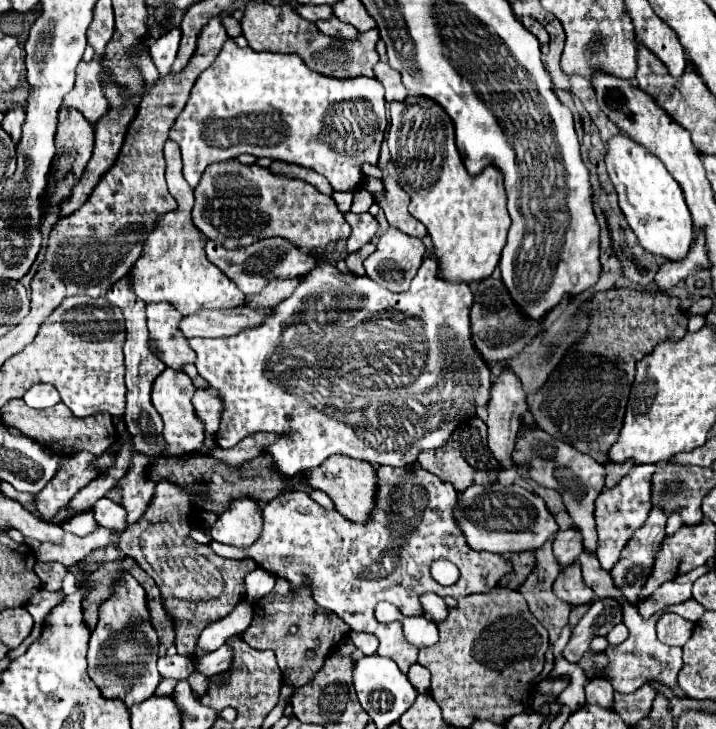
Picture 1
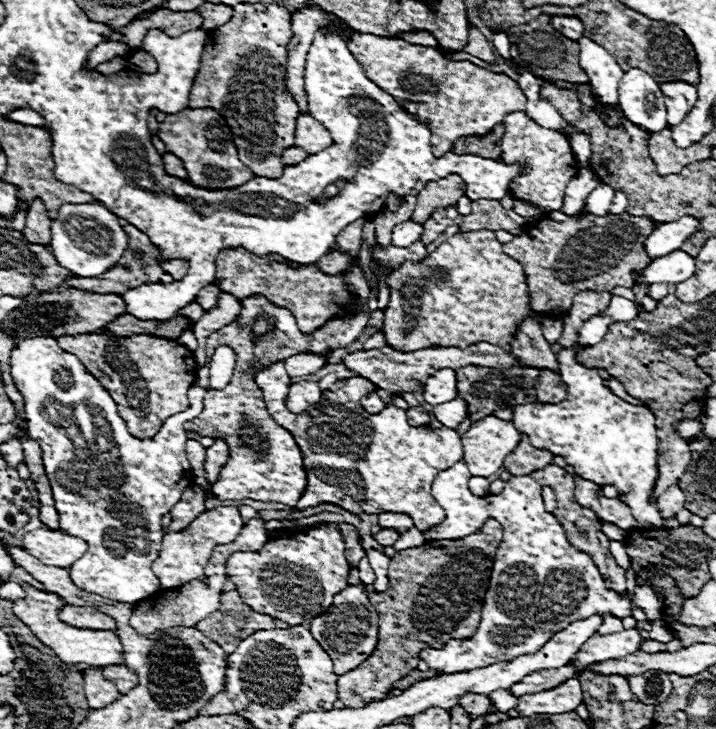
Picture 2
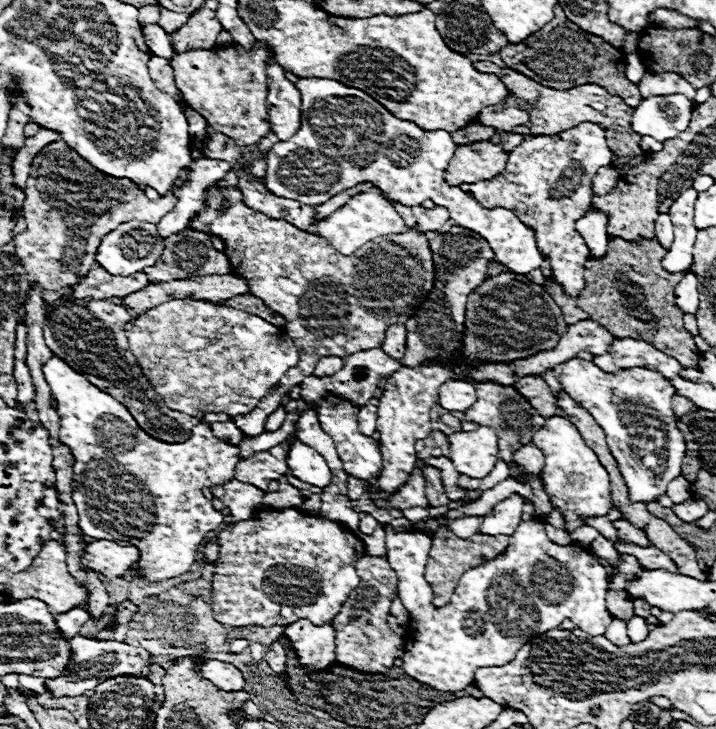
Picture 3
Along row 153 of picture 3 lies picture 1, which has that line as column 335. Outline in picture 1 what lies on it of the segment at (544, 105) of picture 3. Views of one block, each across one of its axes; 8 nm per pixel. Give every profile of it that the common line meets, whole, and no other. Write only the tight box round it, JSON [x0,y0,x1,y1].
[244,578,350,688]

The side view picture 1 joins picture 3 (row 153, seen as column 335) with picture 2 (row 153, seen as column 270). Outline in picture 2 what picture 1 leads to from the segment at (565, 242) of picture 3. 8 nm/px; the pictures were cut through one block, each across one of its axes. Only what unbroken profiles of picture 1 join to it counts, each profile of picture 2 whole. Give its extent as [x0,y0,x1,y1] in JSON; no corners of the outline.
[500,112,580,212]

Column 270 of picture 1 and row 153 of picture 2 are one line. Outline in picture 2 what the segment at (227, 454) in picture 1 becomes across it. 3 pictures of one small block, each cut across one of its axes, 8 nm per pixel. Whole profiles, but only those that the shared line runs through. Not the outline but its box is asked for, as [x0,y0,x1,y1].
[348,30,526,156]

